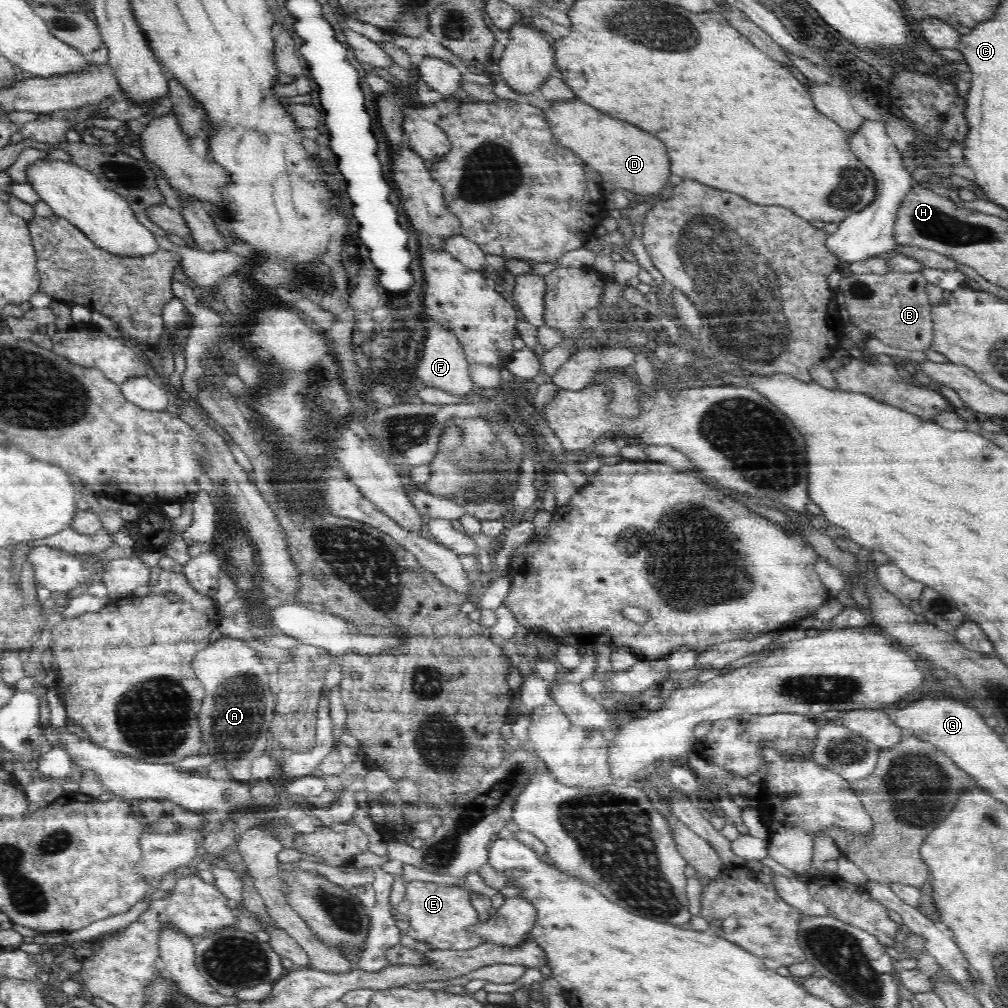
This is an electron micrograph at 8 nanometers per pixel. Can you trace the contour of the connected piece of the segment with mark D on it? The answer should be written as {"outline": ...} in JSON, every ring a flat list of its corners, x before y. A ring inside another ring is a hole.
{"outline":[[580,98,559,99,543,110,552,135,562,147,578,155,586,165,597,170,603,182,609,182,616,190,630,190,639,198,669,191,670,158,662,142,628,122,600,114,596,108]]}

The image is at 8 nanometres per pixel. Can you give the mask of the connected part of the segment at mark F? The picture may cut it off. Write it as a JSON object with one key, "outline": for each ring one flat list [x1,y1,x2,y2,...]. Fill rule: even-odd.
{"outline":[[436,323,428,324,424,346,421,348,418,366,413,370,413,375,422,382,425,387,442,390,449,395,467,398,471,396,473,388,476,388,470,379,468,362,462,344,458,343,458,336,448,327,440,327]]}

